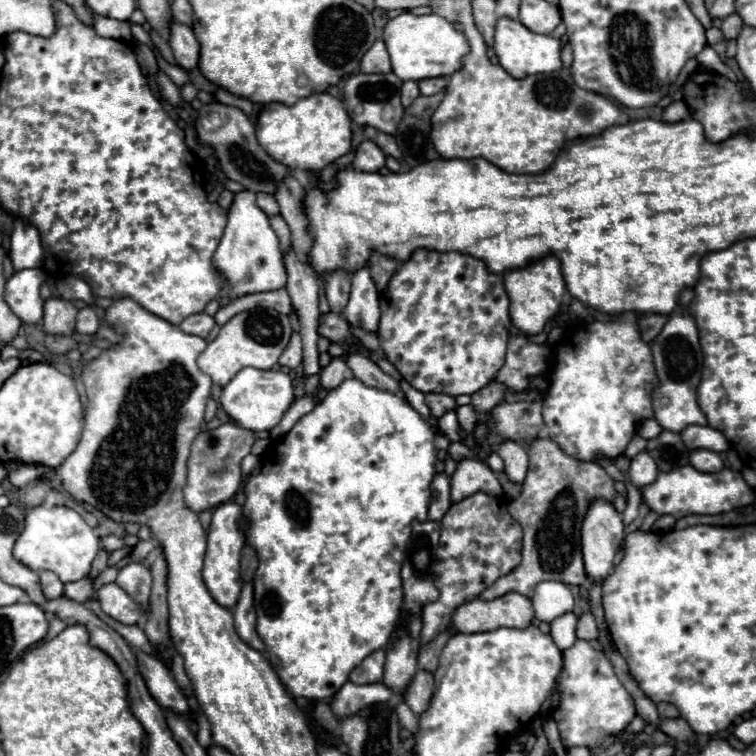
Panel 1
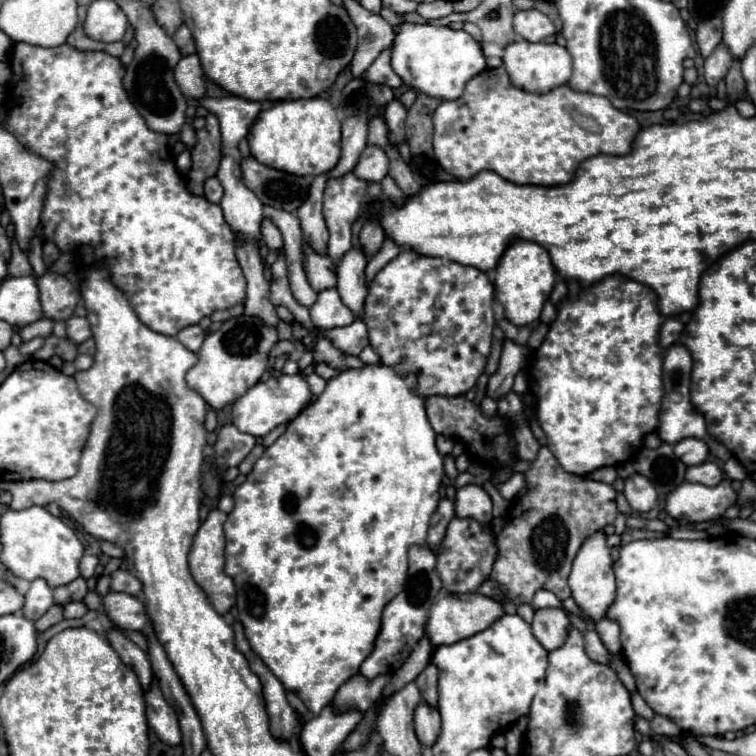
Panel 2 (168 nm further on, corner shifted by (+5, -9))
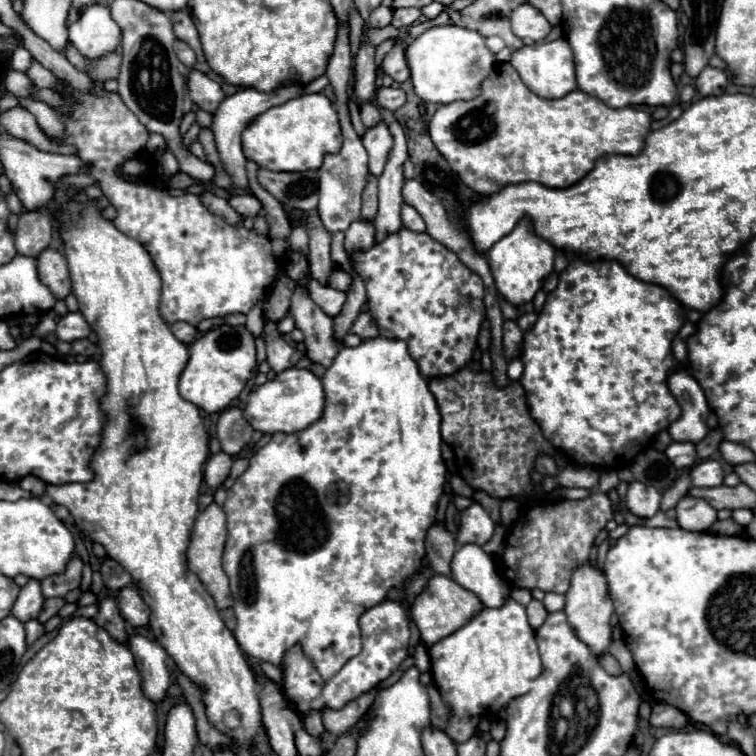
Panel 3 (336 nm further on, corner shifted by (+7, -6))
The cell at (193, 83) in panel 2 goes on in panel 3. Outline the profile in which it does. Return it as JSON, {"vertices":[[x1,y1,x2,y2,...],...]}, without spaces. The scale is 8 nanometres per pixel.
{"vertices":[[191,70,189,74,189,96,191,100,205,112,209,114,215,114,217,112,217,106,221,104,221,100,225,98,221,86,217,82,213,82,211,78,207,78,203,72,197,72,197,70]]}

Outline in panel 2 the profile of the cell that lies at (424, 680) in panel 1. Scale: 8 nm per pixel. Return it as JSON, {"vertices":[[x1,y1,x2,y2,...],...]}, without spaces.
{"vertices":[[421,701,417,707,415,707,415,733,417,733,417,739,423,743,423,745,433,745,437,735,439,735,439,729,441,729,441,719,439,719,439,711,431,705,427,705,425,701]]}

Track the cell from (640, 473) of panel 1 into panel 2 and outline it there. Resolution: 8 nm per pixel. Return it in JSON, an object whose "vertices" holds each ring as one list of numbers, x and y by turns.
{"vertices":[[639,473,625,479,623,493,625,493,631,509,635,509,637,513,645,513,645,511,653,509,657,503,657,491,655,491,653,483]]}

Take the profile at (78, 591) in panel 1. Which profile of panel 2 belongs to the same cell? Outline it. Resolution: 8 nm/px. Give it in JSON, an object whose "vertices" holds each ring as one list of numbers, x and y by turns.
{"vertices":[[53,605,41,619,37,619,35,621,35,627,37,627,37,631,45,631,47,627,51,627,51,625,55,625,55,623,59,623,63,619,63,607,61,605]]}

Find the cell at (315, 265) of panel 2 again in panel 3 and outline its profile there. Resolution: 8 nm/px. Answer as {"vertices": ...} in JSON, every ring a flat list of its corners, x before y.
{"vertices":[[335,268,333,274,331,274,331,280,329,280,329,286,335,288,335,290,341,290,341,292,347,292,349,286,351,286,351,280,353,280,351,274,347,274,347,272]]}

